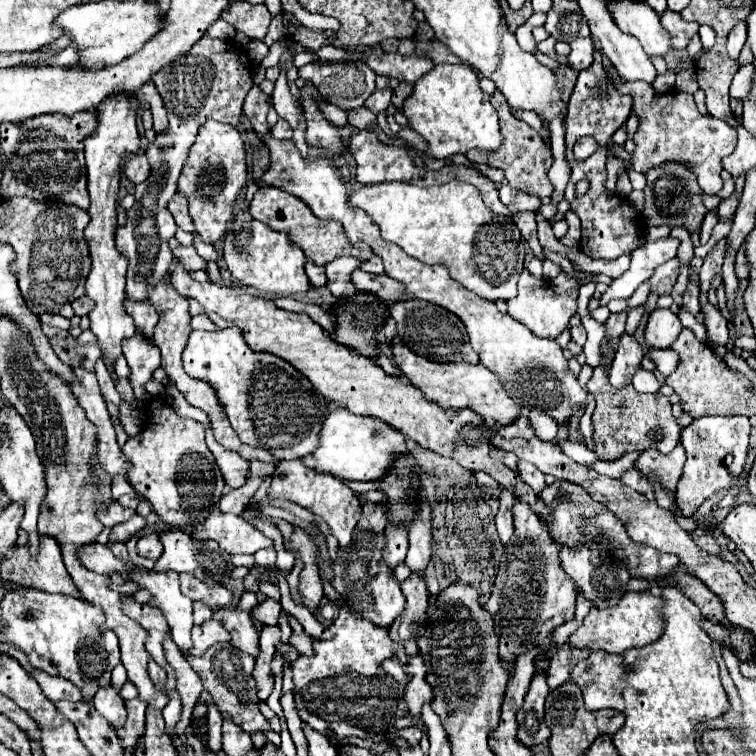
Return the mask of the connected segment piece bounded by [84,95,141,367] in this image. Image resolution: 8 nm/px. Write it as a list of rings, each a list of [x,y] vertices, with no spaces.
[[[112,95],[112,99],[104,99],[98,109],[98,129],[94,135],[84,139],[84,155],[86,155],[86,169],[88,169],[88,193],[90,193],[90,223],[84,229],[84,239],[90,249],[92,269],[86,277],[86,297],[90,297],[96,305],[88,313],[90,317],[90,331],[98,337],[98,345],[102,351],[102,361],[116,365],[118,357],[122,357],[120,343],[126,337],[136,333],[132,319],[124,311],[124,297],[126,297],[126,257],[122,257],[114,247],[114,233],[116,233],[116,193],[118,193],[118,179],[120,169],[126,155],[138,151],[141,147],[138,129],[136,129],[136,101],[128,99],[126,95]]]

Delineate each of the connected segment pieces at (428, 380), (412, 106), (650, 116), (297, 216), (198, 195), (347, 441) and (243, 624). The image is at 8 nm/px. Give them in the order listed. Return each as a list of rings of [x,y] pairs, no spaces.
[[[394,339],[392,343],[394,363],[396,367],[408,377],[408,381],[418,387],[426,399],[442,405],[444,409],[472,409],[486,421],[496,421],[500,425],[510,425],[522,415],[522,407],[506,393],[504,383],[498,379],[496,373],[488,371],[486,367],[468,365],[468,363],[436,363],[428,361],[416,353],[412,353],[408,347],[400,343],[400,339]]]
[[[438,63],[434,69],[414,81],[412,95],[402,105],[408,125],[414,127],[428,143],[430,157],[444,159],[468,149],[496,149],[502,135],[498,131],[498,113],[490,103],[490,95],[480,89],[478,73],[464,63]]]
[[[604,57],[604,67],[608,75],[614,79],[616,89],[620,89],[626,95],[632,95],[634,99],[634,111],[640,117],[640,127],[634,133],[636,149],[630,153],[630,167],[634,171],[646,173],[650,167],[658,167],[664,161],[680,161],[690,171],[696,173],[698,183],[704,193],[716,195],[722,189],[722,165],[720,159],[732,153],[736,147],[736,131],[722,119],[716,119],[712,115],[702,115],[696,109],[696,103],[692,95],[688,93],[664,93],[656,95],[650,83],[644,81],[632,81],[624,83],[608,57]]]
[[[260,185],[252,203],[250,203],[250,215],[258,221],[264,221],[274,231],[286,233],[288,239],[296,247],[300,247],[304,251],[304,255],[310,261],[314,261],[316,265],[326,265],[328,261],[332,261],[340,255],[352,255],[352,257],[358,257],[358,259],[364,259],[364,261],[370,259],[370,255],[372,255],[372,249],[364,243],[350,245],[348,237],[344,235],[344,229],[340,227],[340,223],[318,219],[316,215],[312,215],[310,207],[302,199],[296,199],[294,195],[288,195],[288,191],[280,191],[278,187]]]
[[[220,121],[204,123],[178,179],[178,193],[188,199],[192,223],[204,243],[214,245],[224,239],[228,223],[234,219],[236,197],[246,185],[246,177],[248,175],[244,159],[244,141],[238,129]]]
[[[342,407],[324,419],[318,441],[320,445],[312,453],[314,469],[340,477],[342,481],[376,481],[390,469],[394,455],[408,451],[400,431],[376,417],[358,417]]]
[[[236,593],[236,599],[232,605],[224,607],[224,609],[218,609],[214,613],[216,619],[224,621],[226,629],[230,631],[232,635],[232,645],[240,651],[246,651],[250,653],[254,659],[258,659],[260,655],[260,645],[258,645],[258,631],[250,619],[250,613],[246,611],[236,611],[236,605],[238,605],[238,599],[240,599],[240,593]]]

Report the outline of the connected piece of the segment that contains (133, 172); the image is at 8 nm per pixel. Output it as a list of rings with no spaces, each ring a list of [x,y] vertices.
[[[134,153],[132,157],[126,159],[124,163],[124,175],[132,181],[132,183],[140,183],[150,175],[150,165],[144,153]]]

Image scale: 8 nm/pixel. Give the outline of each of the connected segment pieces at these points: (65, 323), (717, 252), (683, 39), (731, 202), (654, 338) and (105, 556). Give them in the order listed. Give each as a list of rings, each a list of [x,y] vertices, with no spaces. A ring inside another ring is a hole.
[[[44,313],[44,315],[40,315],[40,321],[48,323],[48,325],[54,325],[54,327],[62,327],[62,329],[68,329],[71,326],[70,319],[64,318],[59,314]]]
[[[718,241],[716,247],[704,257],[704,265],[700,269],[700,303],[706,305],[708,303],[708,291],[710,285],[714,281],[714,277],[720,273],[722,269],[722,261],[726,255],[726,241]]]
[[[666,9],[662,13],[660,21],[662,21],[662,27],[670,33],[674,49],[686,49],[690,39],[698,33],[698,23],[688,23],[678,13],[674,13],[670,9]]]
[[[740,175],[740,179],[736,181],[734,193],[728,199],[722,199],[722,203],[718,205],[718,221],[722,221],[722,223],[730,223],[732,221],[734,211],[736,211],[738,201],[740,201],[740,195],[742,195],[742,187],[744,187],[744,177]]]
[[[656,307],[646,325],[646,341],[656,349],[668,349],[682,331],[682,323],[670,309]]]
[[[88,545],[80,551],[80,561],[84,563],[84,567],[88,567],[94,573],[126,573],[130,571],[130,567],[126,565],[126,561],[118,559],[106,545]]]

